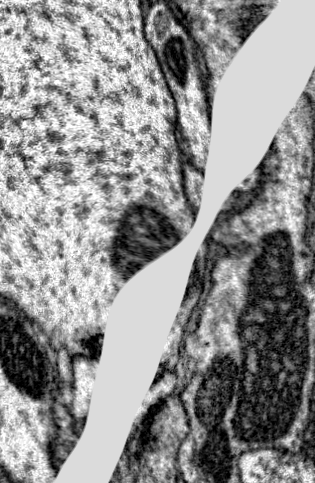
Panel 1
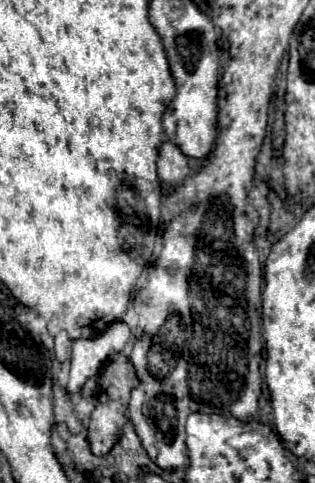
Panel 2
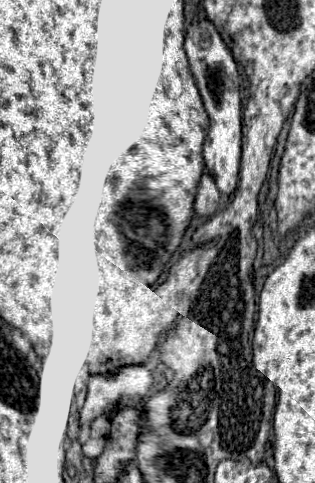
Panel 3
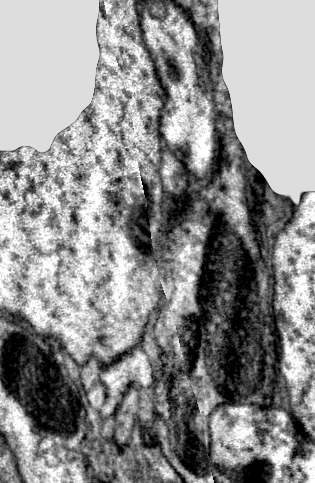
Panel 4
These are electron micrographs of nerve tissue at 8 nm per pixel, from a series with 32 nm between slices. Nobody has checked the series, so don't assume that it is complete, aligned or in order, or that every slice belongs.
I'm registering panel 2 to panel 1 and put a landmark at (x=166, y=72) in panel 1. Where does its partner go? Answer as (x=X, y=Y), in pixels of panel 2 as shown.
(x=174, y=59)

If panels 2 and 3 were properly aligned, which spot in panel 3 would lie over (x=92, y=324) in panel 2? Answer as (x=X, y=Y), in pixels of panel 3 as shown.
(x=110, y=366)

